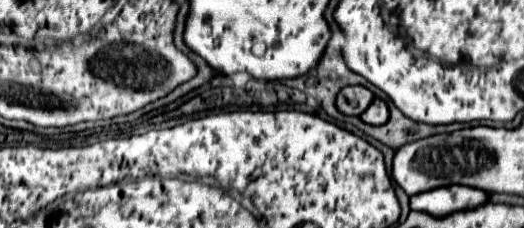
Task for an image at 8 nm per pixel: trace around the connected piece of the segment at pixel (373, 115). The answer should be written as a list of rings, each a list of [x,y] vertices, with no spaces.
[[[374,99],[370,107],[360,115],[360,119],[368,125],[382,125],[388,121],[388,107],[382,99]]]

